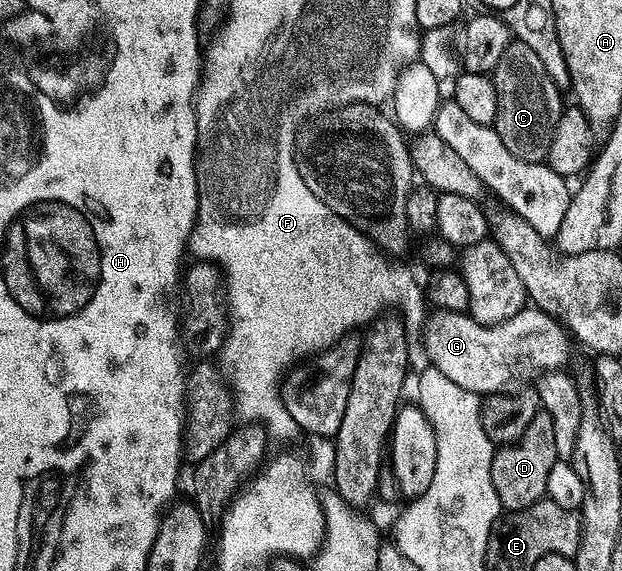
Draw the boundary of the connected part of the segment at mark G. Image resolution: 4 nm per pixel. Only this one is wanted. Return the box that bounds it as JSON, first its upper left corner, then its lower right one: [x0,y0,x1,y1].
[422,308,572,396]

